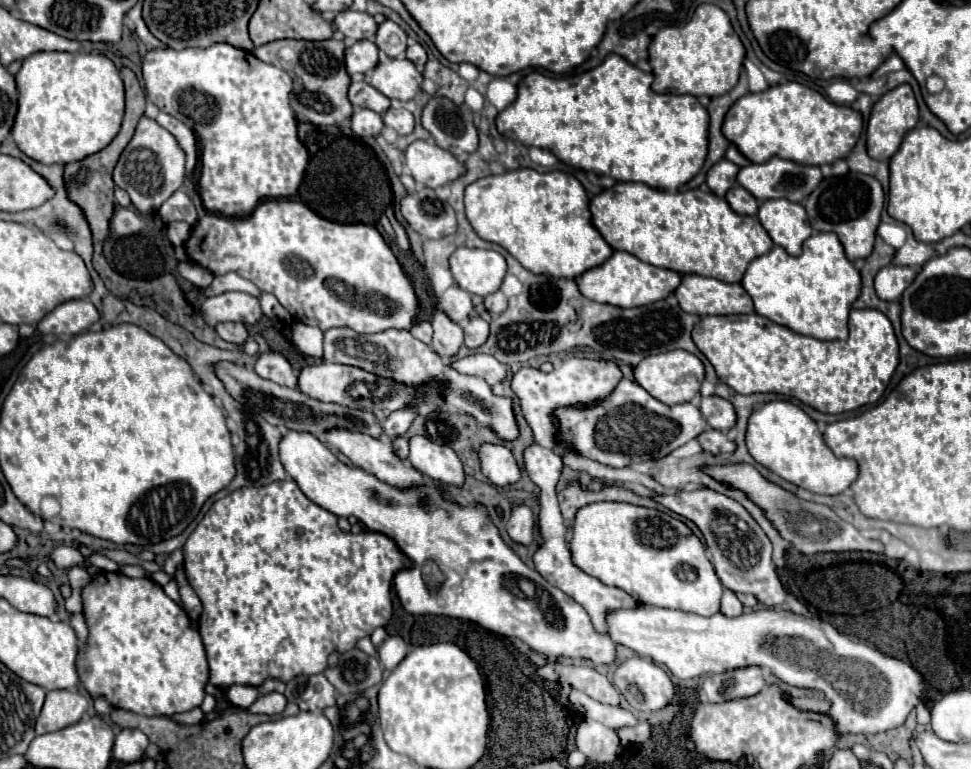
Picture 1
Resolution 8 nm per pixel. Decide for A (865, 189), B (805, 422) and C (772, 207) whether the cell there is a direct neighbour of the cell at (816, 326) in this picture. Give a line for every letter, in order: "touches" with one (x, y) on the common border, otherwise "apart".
A: touches (839, 242)
B: apart
C: touches (792, 254)

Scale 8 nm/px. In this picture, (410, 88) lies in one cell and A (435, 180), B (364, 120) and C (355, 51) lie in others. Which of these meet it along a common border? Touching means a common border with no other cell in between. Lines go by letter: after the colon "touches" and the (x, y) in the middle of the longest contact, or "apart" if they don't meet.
A: apart
B: apart
C: touches (373, 68)

